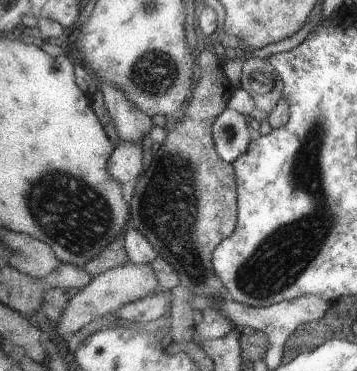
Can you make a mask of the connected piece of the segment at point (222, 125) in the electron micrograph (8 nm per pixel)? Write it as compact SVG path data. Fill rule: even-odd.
M230 108L223 110L212 123L211 135L218 156L231 163L248 148L248 118Z

